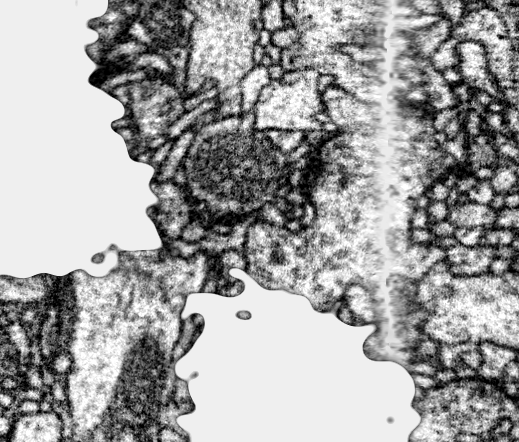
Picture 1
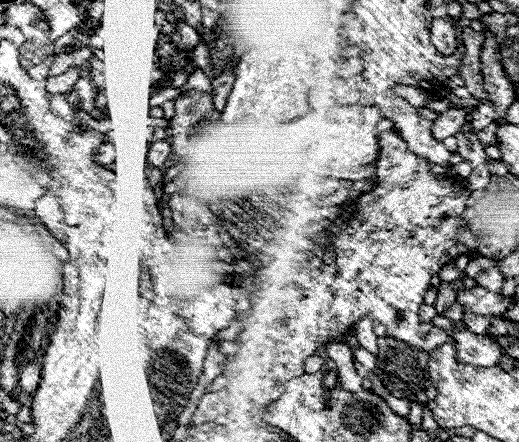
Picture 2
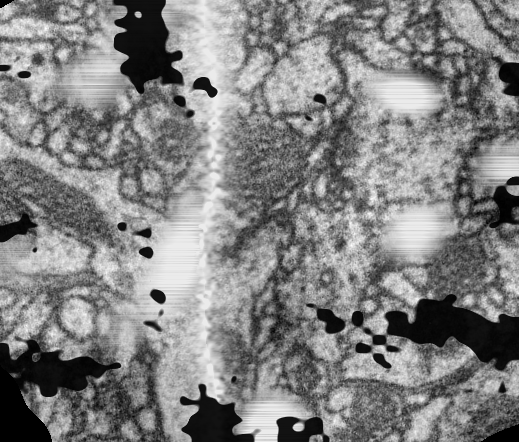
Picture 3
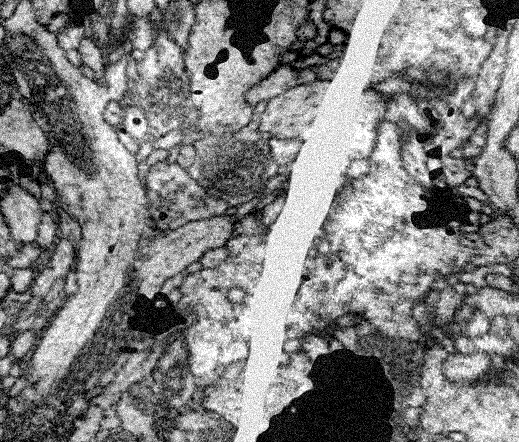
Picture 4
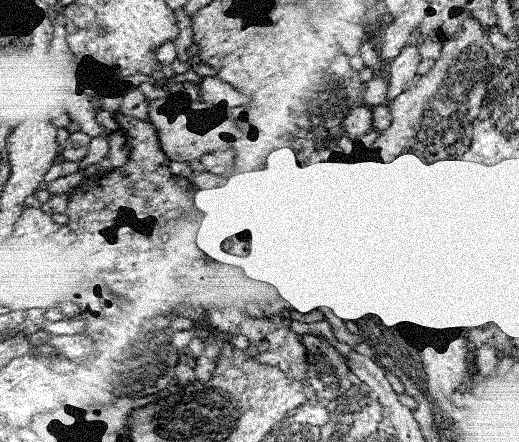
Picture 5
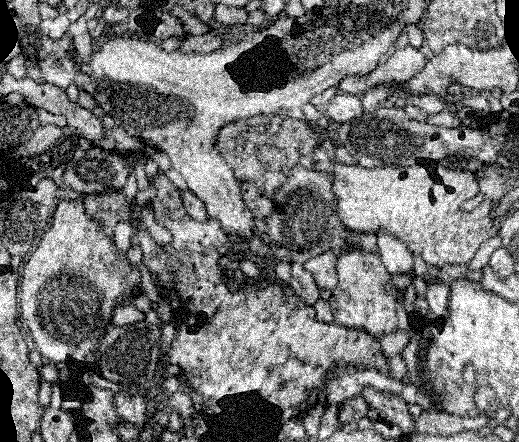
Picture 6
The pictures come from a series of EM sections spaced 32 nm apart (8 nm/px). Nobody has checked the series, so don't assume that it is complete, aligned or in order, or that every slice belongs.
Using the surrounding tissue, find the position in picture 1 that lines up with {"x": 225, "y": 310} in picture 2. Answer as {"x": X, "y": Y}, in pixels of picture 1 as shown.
{"x": 202, "y": 275}

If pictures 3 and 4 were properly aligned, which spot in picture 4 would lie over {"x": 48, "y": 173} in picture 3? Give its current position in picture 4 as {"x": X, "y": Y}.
{"x": 50, "y": 61}

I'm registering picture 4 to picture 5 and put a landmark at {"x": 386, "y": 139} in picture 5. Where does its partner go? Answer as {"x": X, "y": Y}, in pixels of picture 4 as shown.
{"x": 108, "y": 132}

